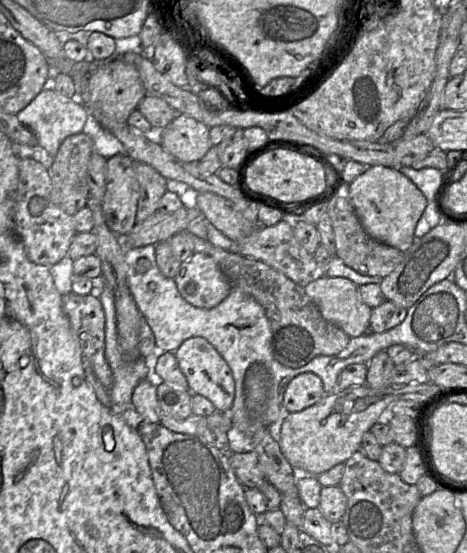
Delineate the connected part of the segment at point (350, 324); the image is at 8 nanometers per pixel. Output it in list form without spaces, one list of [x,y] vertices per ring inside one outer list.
[[[322,276],[304,290],[322,316],[351,338],[369,332],[372,308],[362,301],[358,286],[351,280]]]

